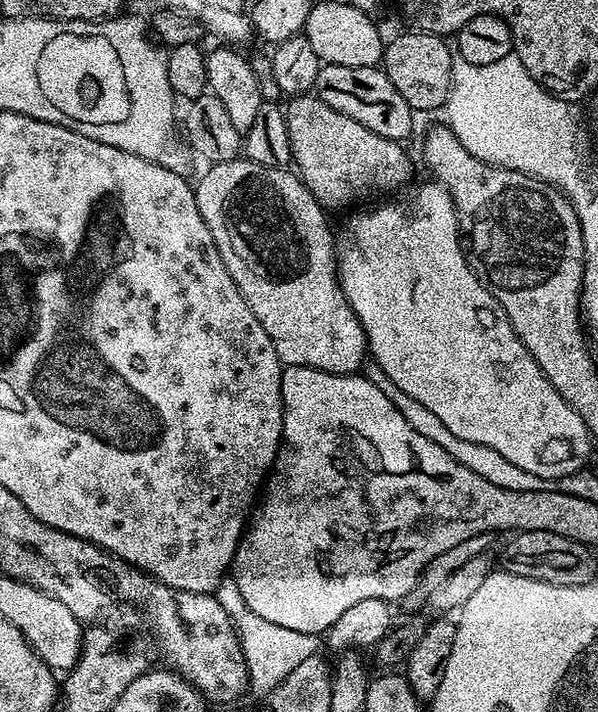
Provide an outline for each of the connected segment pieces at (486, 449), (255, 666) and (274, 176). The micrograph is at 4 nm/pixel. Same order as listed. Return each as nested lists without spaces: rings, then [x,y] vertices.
[[[368,362],[363,365],[362,372],[370,382],[374,382],[374,386],[378,386],[382,390],[382,394],[386,394],[386,398],[390,398],[390,402],[394,402],[394,406],[398,406],[402,418],[406,418],[406,422],[410,422],[410,426],[414,426],[414,430],[418,430],[418,434],[422,434],[422,438],[430,438],[430,442],[442,446],[442,450],[446,450],[446,454],[450,454],[450,458],[454,458],[459,464],[466,466],[466,470],[474,470],[474,474],[478,474],[478,478],[486,478],[486,482],[494,482],[494,486],[502,486],[502,490],[521,492],[522,490],[546,490],[550,487],[550,481],[546,478],[538,478],[534,474],[529,474],[527,470],[514,466],[514,462],[502,458],[502,454],[498,454],[498,450],[490,450],[490,446],[478,442],[466,442],[466,438],[458,438],[455,434],[450,434],[450,430],[446,430],[446,425],[431,410],[426,410],[426,406],[422,406],[422,402],[414,402],[414,398],[410,398],[410,394],[402,394],[402,390],[398,390],[398,386],[394,386],[394,382],[390,382],[390,377],[386,375],[386,370],[382,370],[382,366],[378,366],[375,362]]]
[[[225,574],[220,579],[214,595],[218,602],[222,602],[226,614],[230,614],[236,628],[242,646],[242,658],[248,671],[248,687],[253,693],[256,691],[267,694],[274,691],[282,678],[290,674],[290,670],[295,670],[301,662],[306,662],[306,658],[317,655],[316,636],[302,634],[302,630],[286,630],[286,626],[274,626],[274,622],[258,618],[258,614],[254,614],[254,610],[250,610],[250,606],[242,602],[242,594],[238,594],[236,579],[232,575]]]
[[[237,158],[221,164],[213,164],[207,170],[209,172],[200,181],[195,181],[194,184],[196,205],[202,214],[202,222],[206,222],[206,226],[214,238],[214,246],[218,246],[218,254],[222,258],[230,278],[234,278],[246,306],[250,306],[254,318],[258,318],[258,322],[262,322],[262,330],[266,330],[266,334],[270,334],[270,342],[274,342],[274,350],[278,354],[281,365],[293,364],[294,366],[317,368],[323,372],[333,372],[339,376],[359,373],[366,360],[364,331],[354,314],[354,310],[346,302],[346,298],[340,289],[340,278],[336,275],[336,245],[338,240],[334,232],[328,229],[328,220],[324,217],[326,215],[325,209],[310,194],[310,190],[305,186],[299,175],[292,170],[267,168],[261,164],[255,164],[253,160],[247,158]]]

